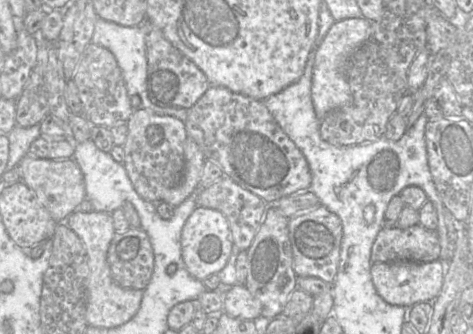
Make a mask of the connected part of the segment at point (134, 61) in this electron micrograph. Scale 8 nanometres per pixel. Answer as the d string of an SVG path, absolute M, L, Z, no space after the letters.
M98 17L94 33L92 36L92 43L108 49L115 57L121 71L126 85L129 98L137 95L141 99L141 105L137 110L151 110L157 115L166 115L175 117L185 123L188 117L188 109L174 108L174 107L160 107L152 103L147 91L147 57L146 45L143 31L140 26L121 26L119 24L106 21Z

